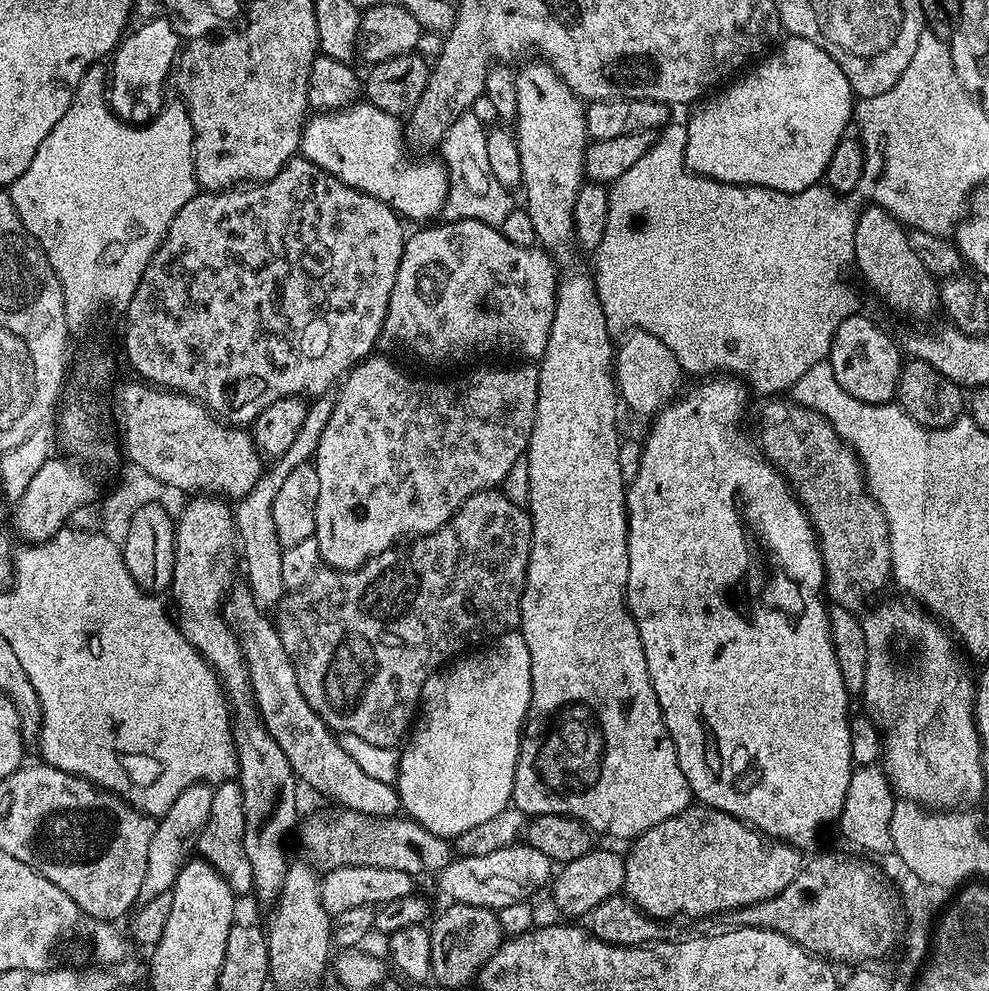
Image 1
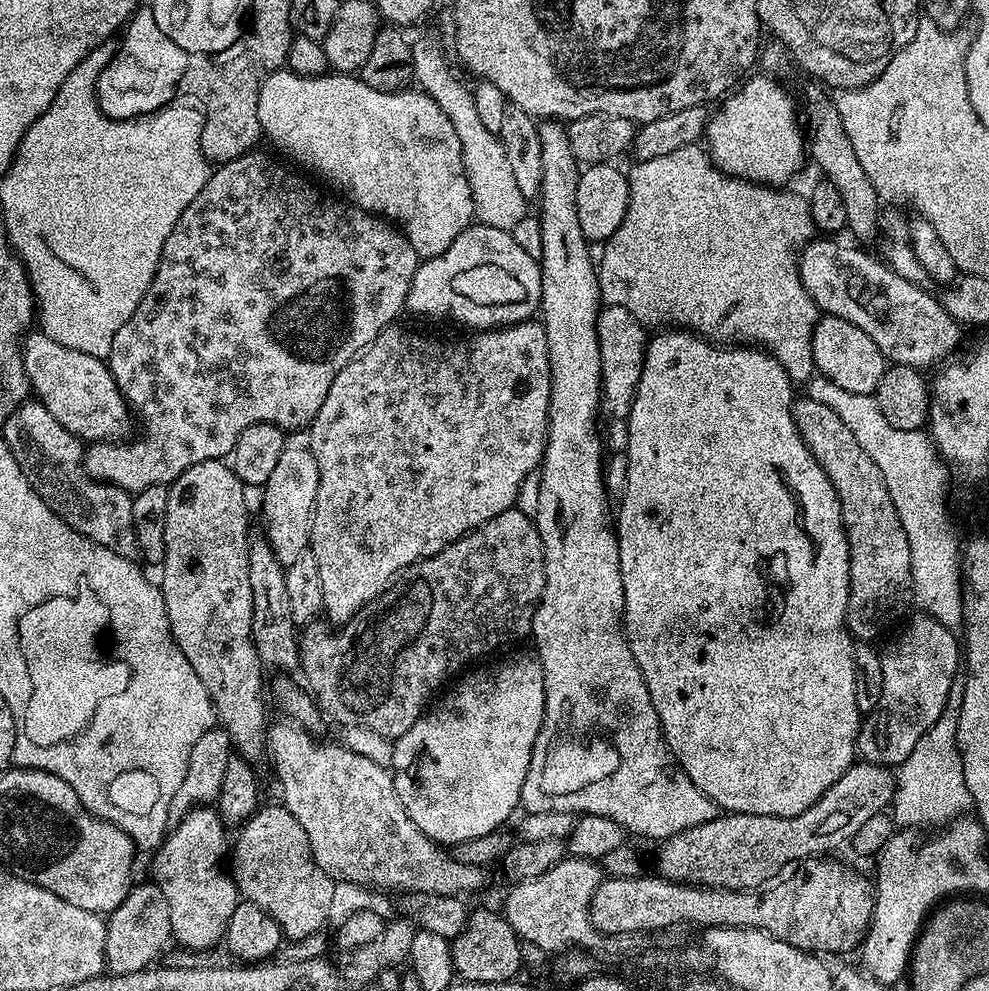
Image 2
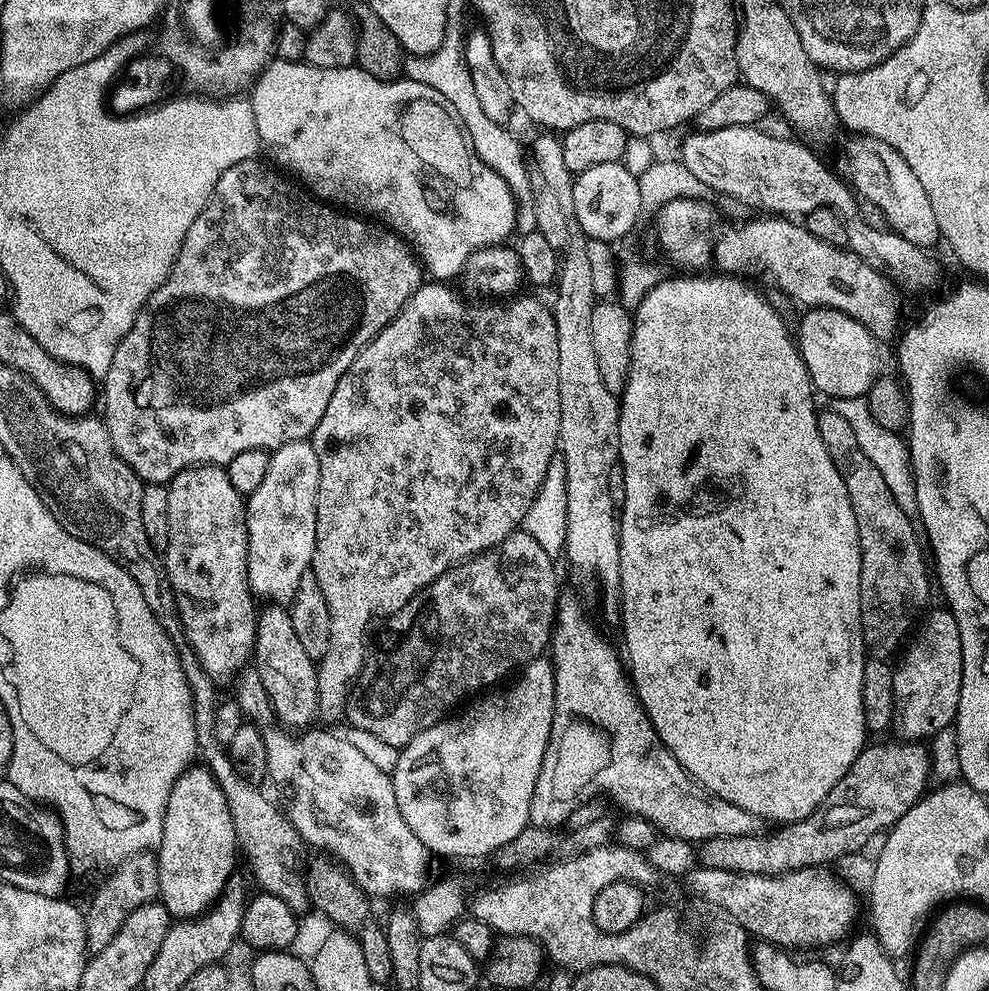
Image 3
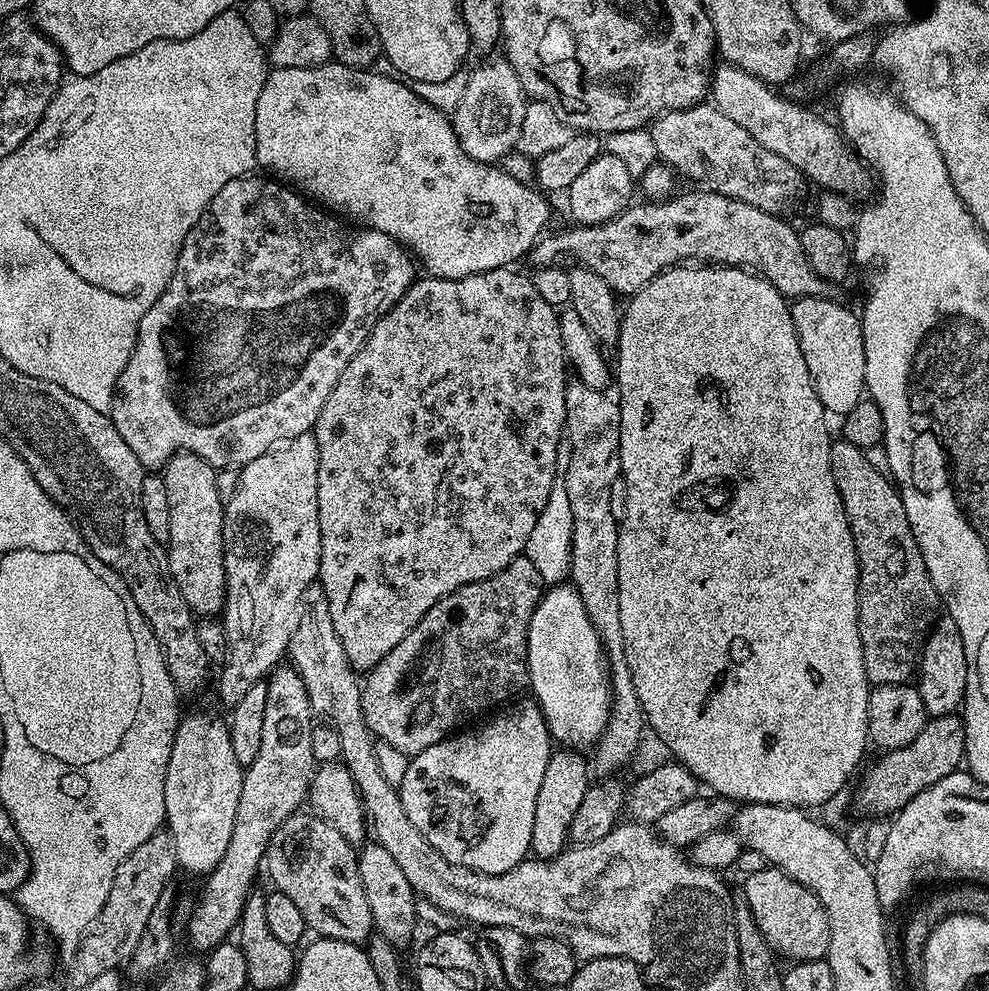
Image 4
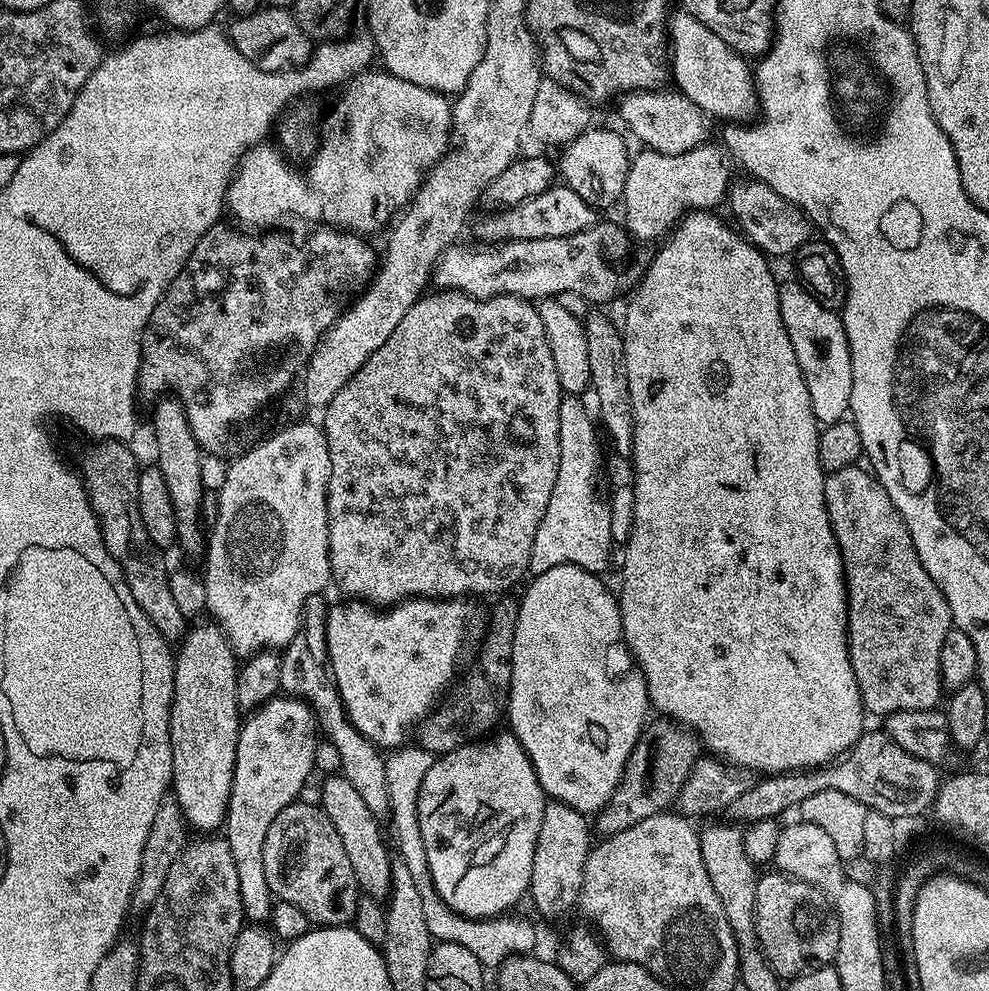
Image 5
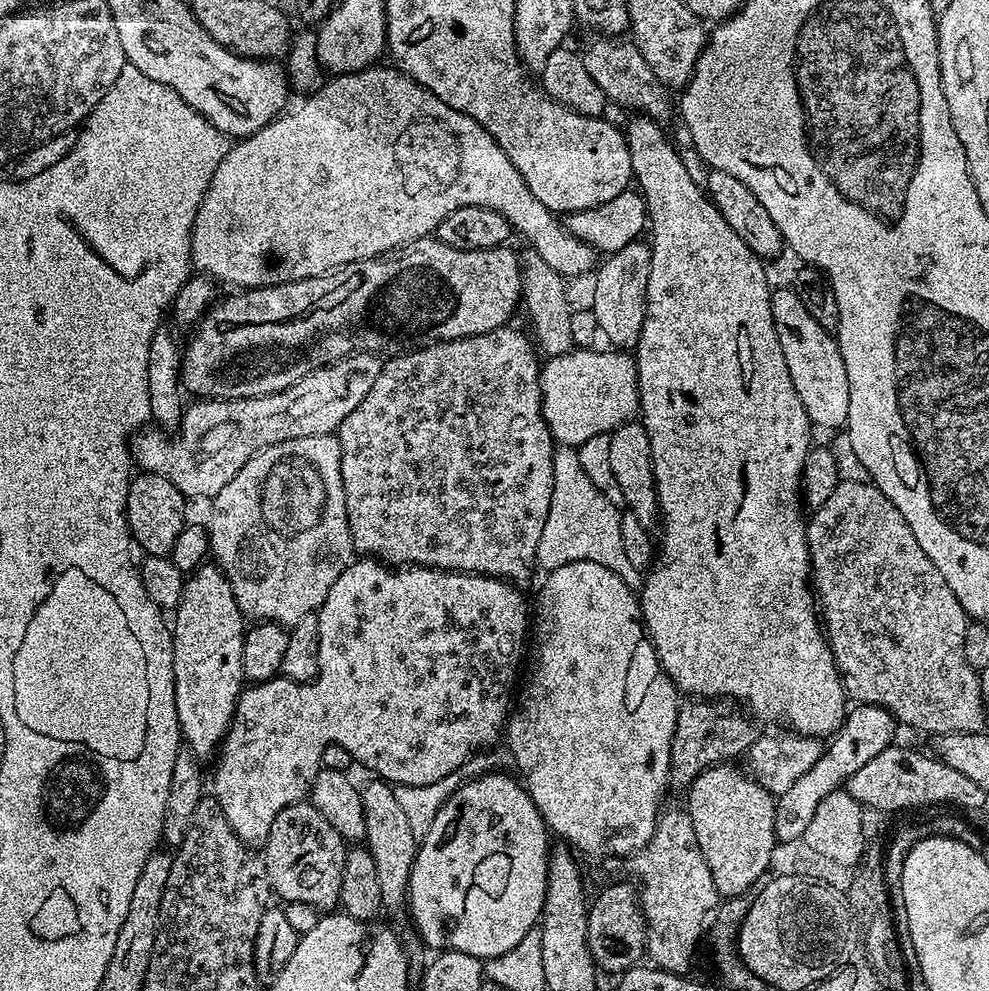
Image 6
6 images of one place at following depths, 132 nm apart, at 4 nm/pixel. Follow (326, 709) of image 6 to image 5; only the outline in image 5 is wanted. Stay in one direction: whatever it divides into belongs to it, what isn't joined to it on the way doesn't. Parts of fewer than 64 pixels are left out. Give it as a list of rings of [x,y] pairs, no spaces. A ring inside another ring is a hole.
[[[413,598],[387,610],[377,610],[373,605],[363,602],[344,603],[348,604],[333,603],[326,618],[330,675],[340,694],[340,701],[344,703],[347,719],[352,721],[352,725],[371,744],[376,745],[377,749],[395,750],[407,741],[404,739],[407,738],[408,731],[411,728],[413,731],[453,687],[452,679],[460,668],[464,648],[470,647],[472,643],[475,645],[481,639],[482,629],[486,624],[486,612],[472,598]],[[273,698],[256,709],[241,723],[236,736],[236,757],[232,766],[232,785],[228,798],[228,812],[222,825],[223,839],[228,841],[230,854],[234,854],[234,870],[238,870],[238,890],[242,896],[245,917],[252,922],[264,922],[272,915],[274,897],[266,882],[262,866],[262,846],[274,818],[284,807],[298,800],[308,775],[313,775],[312,759],[318,743],[318,725],[311,708],[303,700],[295,698]]]

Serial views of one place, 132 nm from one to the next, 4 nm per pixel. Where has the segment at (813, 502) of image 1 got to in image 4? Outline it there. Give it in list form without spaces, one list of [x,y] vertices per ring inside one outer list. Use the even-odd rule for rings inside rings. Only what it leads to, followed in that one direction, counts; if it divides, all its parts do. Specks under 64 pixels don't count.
[[[833,439],[830,450],[830,470],[834,474],[834,482],[842,498],[844,513],[850,522],[850,534],[854,538],[860,563],[858,630],[862,638],[862,662],[866,670],[866,678],[872,686],[906,684],[913,679],[917,671],[924,642],[938,619],[936,608],[941,607],[941,602],[934,590],[934,582],[930,582],[926,562],[922,562],[922,554],[910,530],[910,522],[906,518],[906,506],[902,502],[898,489],[883,471],[880,473],[872,465],[872,460],[868,456],[871,455],[865,449],[854,446],[849,440]]]

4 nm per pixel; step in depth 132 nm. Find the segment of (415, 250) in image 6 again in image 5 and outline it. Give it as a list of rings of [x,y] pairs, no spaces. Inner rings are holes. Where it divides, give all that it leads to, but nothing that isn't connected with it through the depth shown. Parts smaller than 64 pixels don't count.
[[[598,222],[593,228],[566,238],[505,240],[471,248],[457,242],[440,255],[431,283],[437,289],[465,292],[476,300],[492,296],[521,296],[529,302],[554,298],[563,292],[582,294],[593,305],[612,300],[623,288],[637,283],[637,273],[628,272],[630,237],[623,227]]]

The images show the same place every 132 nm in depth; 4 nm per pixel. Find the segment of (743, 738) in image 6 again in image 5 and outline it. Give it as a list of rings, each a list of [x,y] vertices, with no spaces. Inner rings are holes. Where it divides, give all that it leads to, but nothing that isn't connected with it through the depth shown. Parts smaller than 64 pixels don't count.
[[[667,718],[649,719],[626,762],[620,784],[606,806],[595,813],[595,831],[597,828],[601,832],[599,835],[607,838],[622,830],[630,830],[630,826],[638,826],[642,818],[671,809],[701,755],[700,737],[692,729]]]

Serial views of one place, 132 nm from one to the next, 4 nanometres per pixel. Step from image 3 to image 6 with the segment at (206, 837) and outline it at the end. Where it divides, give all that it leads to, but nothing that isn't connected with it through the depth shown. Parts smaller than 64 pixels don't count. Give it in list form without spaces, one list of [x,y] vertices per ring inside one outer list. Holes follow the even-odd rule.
[[[212,562],[201,564],[195,572],[191,573],[191,575],[185,579],[184,593],[180,599],[179,606],[174,610],[174,616],[176,616],[176,624],[173,623],[171,625],[172,653],[174,654],[174,702],[178,710],[180,735],[186,747],[190,749],[200,761],[204,762],[207,761],[207,756],[215,757],[217,755],[220,745],[224,742],[224,735],[228,733],[228,728],[232,725],[232,715],[236,709],[236,703],[238,702],[240,693],[243,692],[246,687],[244,671],[242,670],[242,646],[244,645],[244,634],[246,631],[246,617],[244,613],[241,612],[238,602],[234,598],[234,590],[230,590],[230,582],[226,578],[226,574]]]

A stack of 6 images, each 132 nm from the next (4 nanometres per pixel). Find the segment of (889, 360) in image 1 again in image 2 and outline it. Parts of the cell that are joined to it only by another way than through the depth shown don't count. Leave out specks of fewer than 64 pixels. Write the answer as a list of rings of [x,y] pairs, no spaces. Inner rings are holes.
[[[827,314],[821,315],[814,326],[812,357],[819,375],[830,378],[830,382],[842,386],[842,390],[850,390],[850,394],[873,395],[886,367],[884,355],[874,346],[870,334],[858,330],[858,326],[846,318]]]

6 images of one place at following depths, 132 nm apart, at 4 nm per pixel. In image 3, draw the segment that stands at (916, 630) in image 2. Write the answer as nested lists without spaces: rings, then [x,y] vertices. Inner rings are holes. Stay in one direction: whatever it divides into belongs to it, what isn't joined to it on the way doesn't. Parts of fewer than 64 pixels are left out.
[[[933,607],[923,617],[919,625],[920,633],[918,628],[907,645],[908,653],[907,648],[903,653],[904,661],[900,665],[897,663],[892,673],[898,728],[900,724],[901,730],[904,731],[903,735],[913,742],[936,736],[943,728],[952,728],[962,694],[962,638],[958,634],[958,622],[954,622],[954,614],[948,611],[947,607],[939,607],[936,609]]]

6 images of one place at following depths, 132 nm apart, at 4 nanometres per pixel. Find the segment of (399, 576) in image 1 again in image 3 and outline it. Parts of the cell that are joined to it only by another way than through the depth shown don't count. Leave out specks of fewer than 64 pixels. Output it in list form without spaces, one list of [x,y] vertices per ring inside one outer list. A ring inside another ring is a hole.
[[[517,530],[495,548],[456,565],[421,588],[387,621],[392,631],[388,644],[382,645],[376,657],[365,663],[358,683],[352,687],[347,723],[353,728],[370,730],[370,734],[390,746],[404,748],[422,730],[445,719],[446,714],[469,698],[499,685],[496,683],[503,676],[511,677],[531,660],[545,655],[558,620],[556,599],[560,596],[556,568],[552,564],[555,564],[553,556],[546,554],[530,534]]]

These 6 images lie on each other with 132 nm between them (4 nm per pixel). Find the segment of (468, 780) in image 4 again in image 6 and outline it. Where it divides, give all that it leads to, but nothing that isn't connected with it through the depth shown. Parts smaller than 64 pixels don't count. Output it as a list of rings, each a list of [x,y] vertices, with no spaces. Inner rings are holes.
[[[489,771],[484,776],[468,781],[460,789],[454,790],[446,798],[444,805],[438,810],[438,814],[434,814],[434,822],[430,822],[430,830],[426,830],[426,834],[419,841],[416,849],[416,861],[410,870],[406,900],[410,908],[412,904],[412,920],[416,923],[417,930],[420,931],[418,933],[419,939],[425,945],[433,944],[436,950],[447,949],[449,952],[470,954],[483,962],[494,959],[498,954],[504,954],[506,950],[512,950],[522,938],[526,938],[528,932],[537,927],[544,911],[546,882],[548,881],[548,857],[550,855],[548,840],[550,841],[550,833],[544,827],[544,820],[534,806],[527,788],[515,775],[512,776],[503,776],[500,772]]]

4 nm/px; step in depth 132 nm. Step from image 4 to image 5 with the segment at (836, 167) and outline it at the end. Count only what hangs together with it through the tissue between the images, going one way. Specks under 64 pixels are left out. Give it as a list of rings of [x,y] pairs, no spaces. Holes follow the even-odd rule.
[[[676,11],[671,13],[668,21],[670,76],[674,84],[676,80],[675,87],[709,117],[728,120],[724,122],[751,121],[758,112],[758,97],[749,61],[726,46],[710,26],[702,26],[698,18],[686,11]]]

